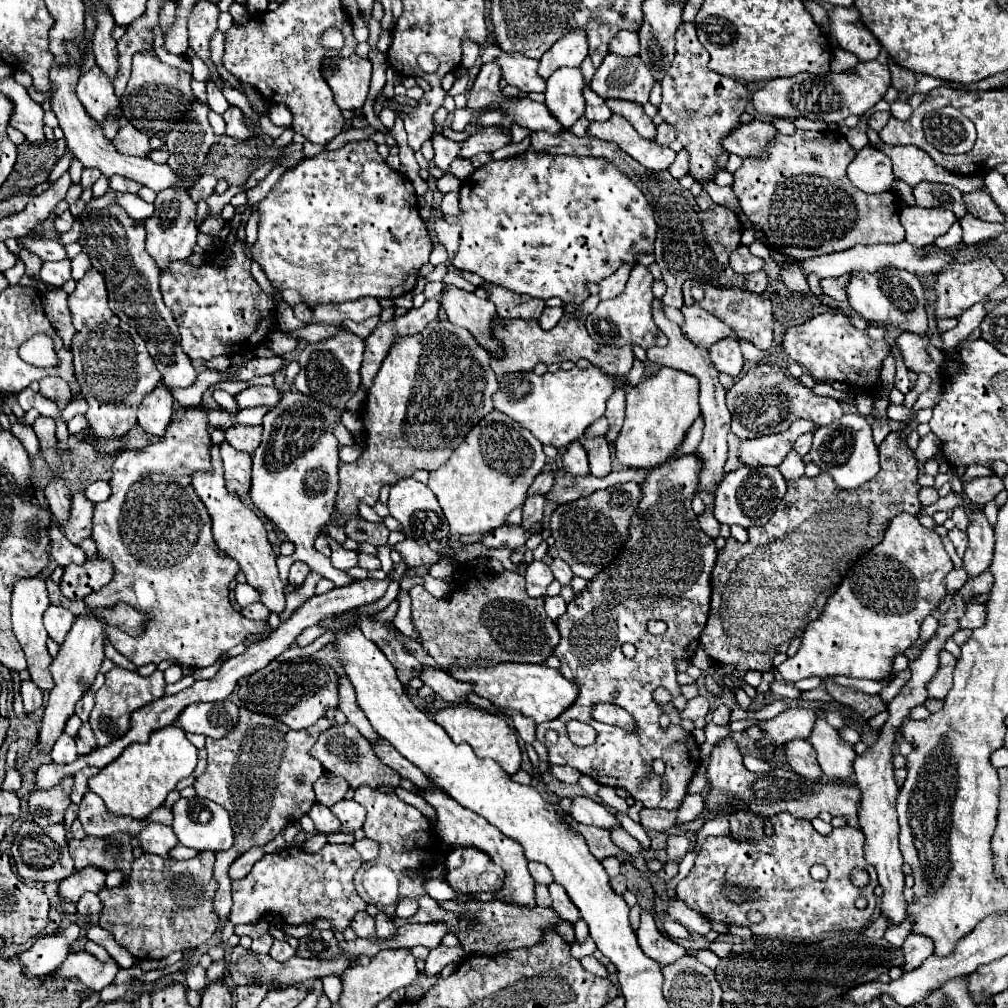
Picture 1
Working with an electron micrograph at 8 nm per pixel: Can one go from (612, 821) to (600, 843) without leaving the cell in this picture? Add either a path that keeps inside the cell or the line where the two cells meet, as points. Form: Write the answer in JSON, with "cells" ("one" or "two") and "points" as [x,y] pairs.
{"cells":"two","points":[[568,814],[572,815],[573,819],[575,821],[578,821],[579,823],[611,831]]}

